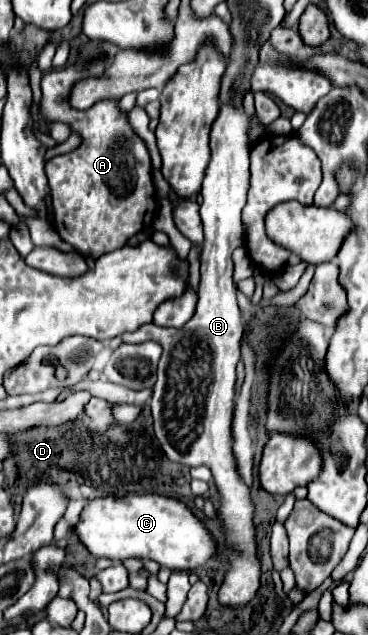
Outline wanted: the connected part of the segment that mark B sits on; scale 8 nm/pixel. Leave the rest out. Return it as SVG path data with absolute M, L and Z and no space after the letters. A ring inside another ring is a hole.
M221 103L219 115L213 121L211 127L211 161L207 167L207 175L203 179L201 189L201 221L205 229L205 243L203 243L203 255L201 255L201 287L199 287L199 301L195 315L181 327L181 329L165 329L157 327L153 323L141 325L133 333L125 333L125 343L143 343L147 339L157 341L163 347L165 361L173 363L177 361L177 369L165 369L165 377L157 377L157 383L153 387L151 397L151 415L153 415L153 427L155 435L165 451L165 455L175 461L189 467L207 465L213 473L213 481L221 493L221 515L227 527L227 557L229 557L229 571L225 575L225 581L219 589L219 601L221 605L245 605L253 599L253 595L259 589L259 561L257 561L257 547L255 547L255 527L253 527L253 503L249 499L249 487L241 483L235 459L231 451L231 419L233 419L233 397L235 397L235 367L241 359L241 337L243 337L243 325L241 325L241 311L235 297L235 281L233 281L233 261L231 253L241 245L243 225L241 225L241 209L247 203L247 191L249 191L249 127L259 125L267 135L269 133L291 133L291 125L287 117L277 117L273 123L263 125L259 117L249 117L243 107L237 107L233 103Z

